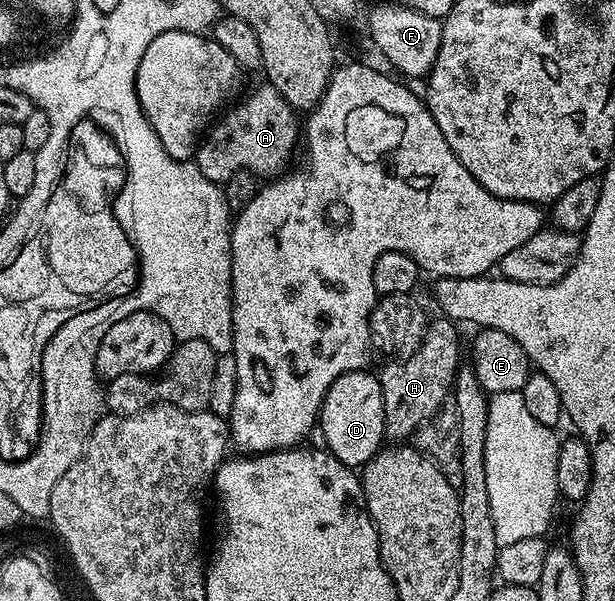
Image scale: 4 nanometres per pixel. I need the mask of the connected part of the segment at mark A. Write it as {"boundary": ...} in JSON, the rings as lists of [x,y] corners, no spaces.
{"boundary":[[[269,84],[262,85],[244,102],[237,103],[231,111],[228,109],[200,141],[193,161],[209,181],[225,183],[242,170],[267,180],[282,175],[292,165],[290,162],[295,154],[295,145],[301,142],[300,115],[294,106],[287,103],[285,96],[277,92],[277,88]]]}

